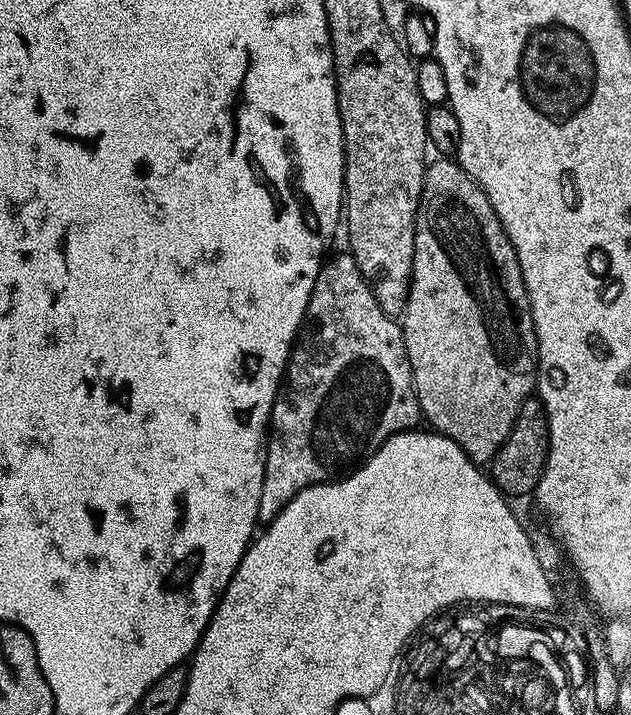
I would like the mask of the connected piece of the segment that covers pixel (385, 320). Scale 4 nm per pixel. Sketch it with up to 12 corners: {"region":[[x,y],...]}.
{"region":[[325,259],[259,523],[421,420],[403,327]]}

